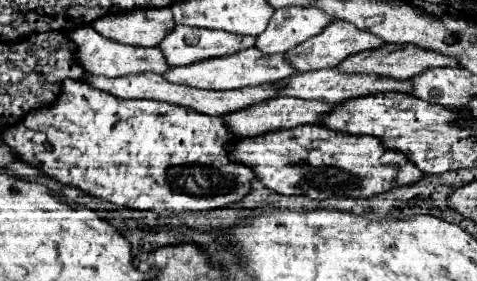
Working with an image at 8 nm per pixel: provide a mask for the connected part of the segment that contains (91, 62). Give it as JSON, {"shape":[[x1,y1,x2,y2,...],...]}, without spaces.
{"shape":[[80,26,72,32,68,32,68,38,76,44,76,54,78,62,82,62,82,68,90,74,100,74,106,78,120,78,120,76,130,76,130,74,142,74,142,72,156,72,164,74,170,70,170,64,166,62,164,54,160,48,142,48,142,46,126,46,118,44,114,40,102,38,98,32,94,32,90,26]]}

